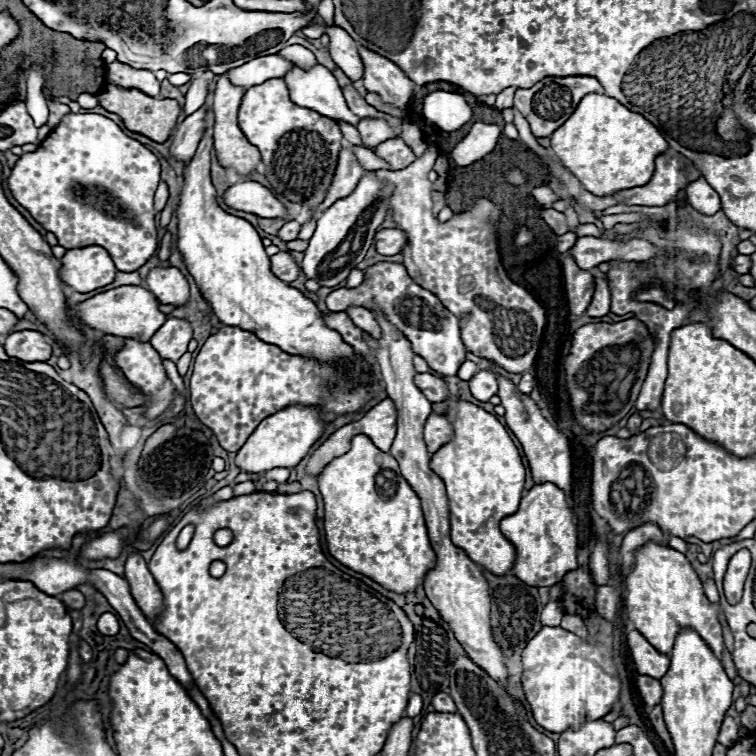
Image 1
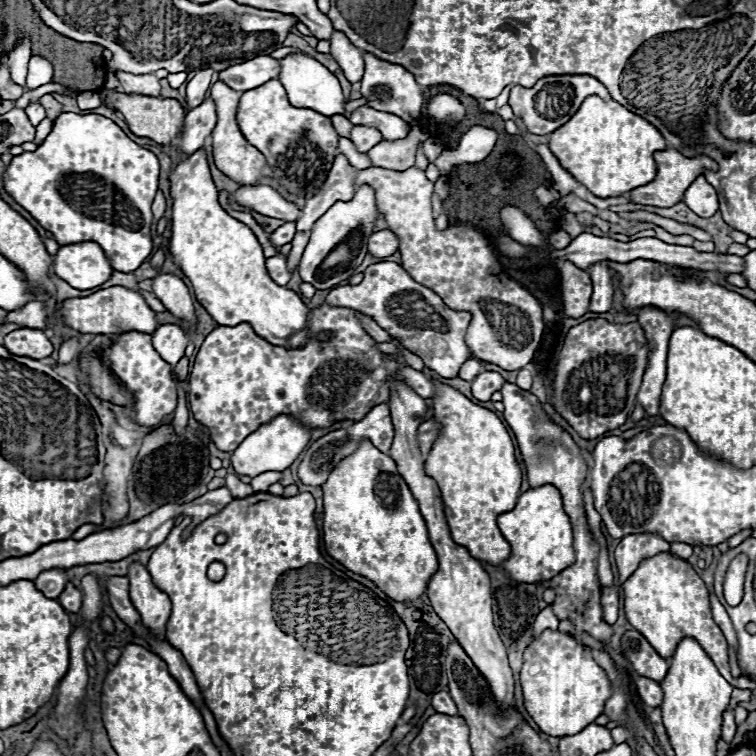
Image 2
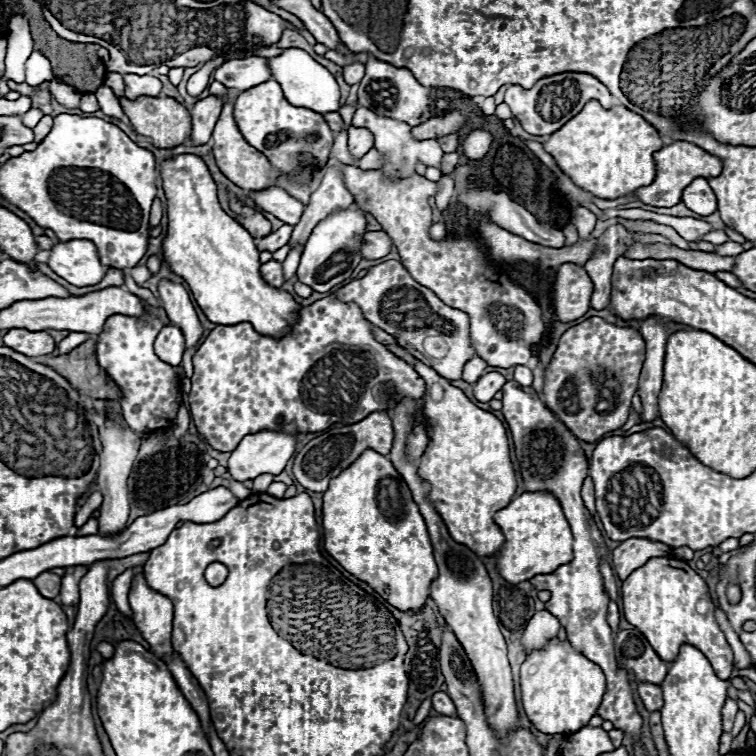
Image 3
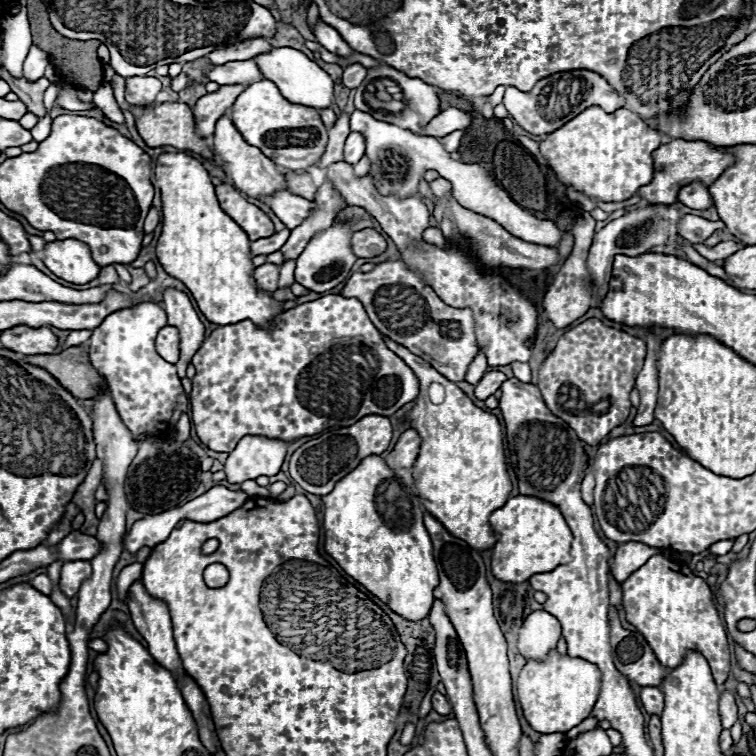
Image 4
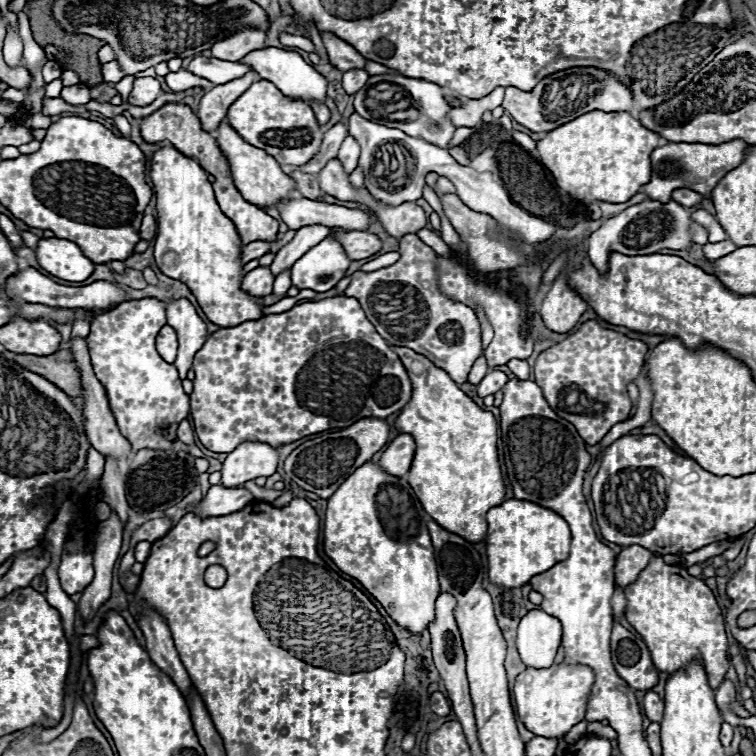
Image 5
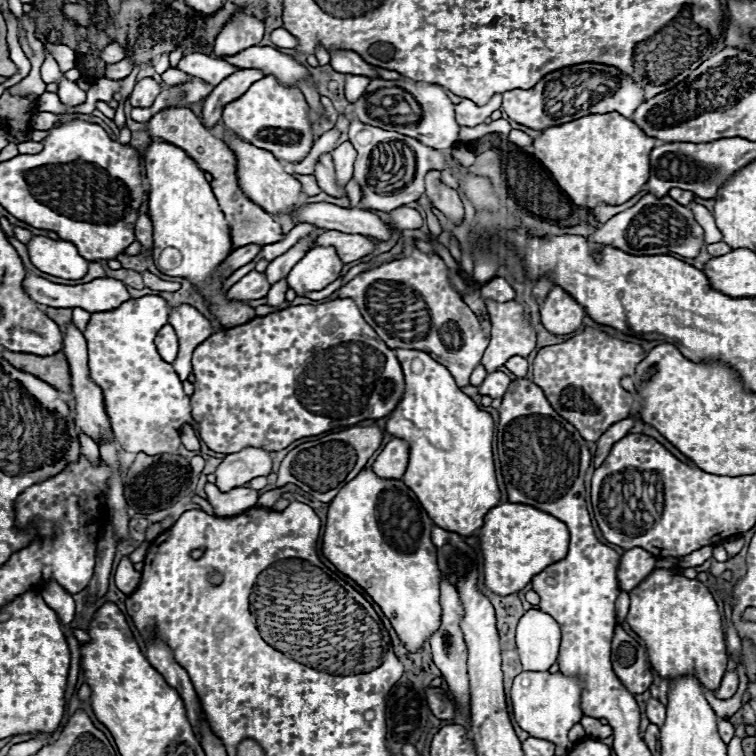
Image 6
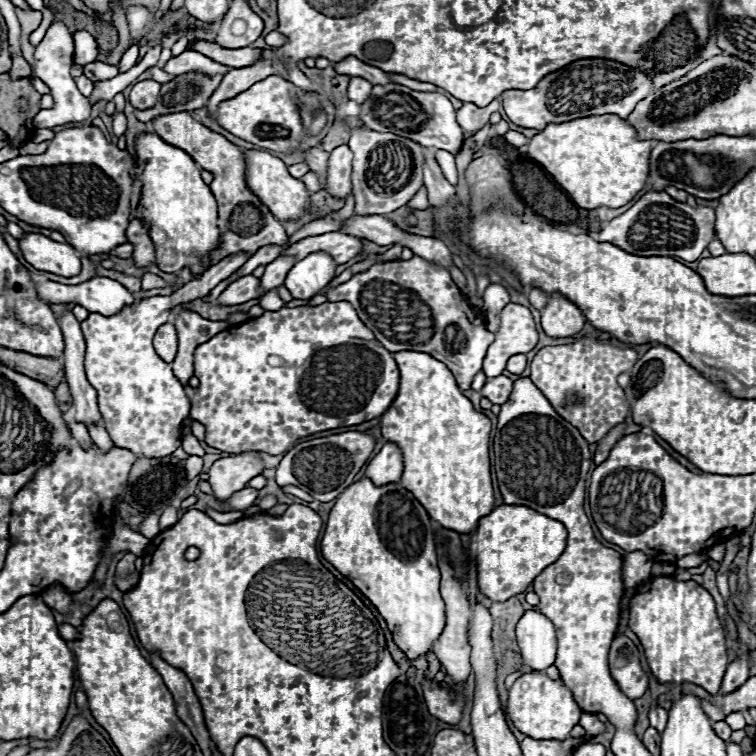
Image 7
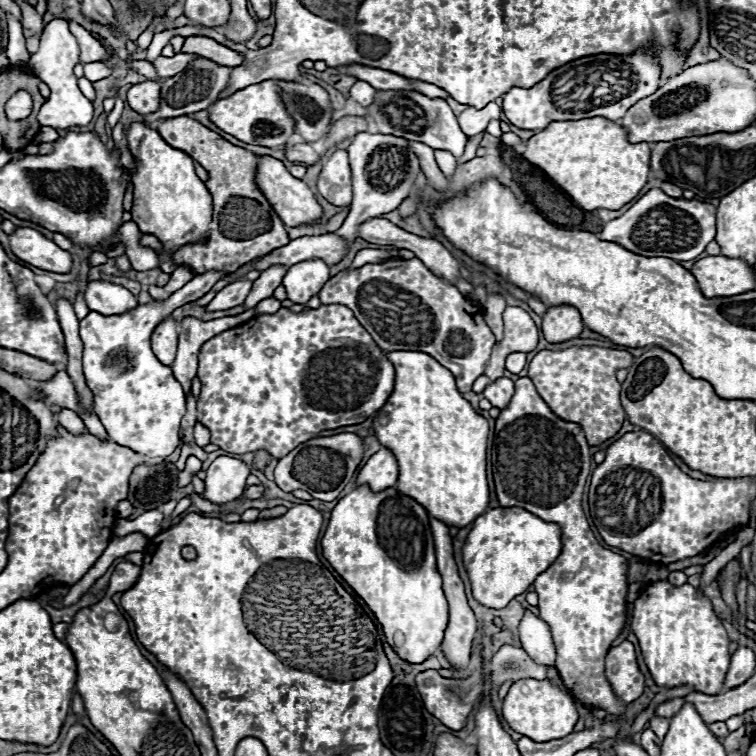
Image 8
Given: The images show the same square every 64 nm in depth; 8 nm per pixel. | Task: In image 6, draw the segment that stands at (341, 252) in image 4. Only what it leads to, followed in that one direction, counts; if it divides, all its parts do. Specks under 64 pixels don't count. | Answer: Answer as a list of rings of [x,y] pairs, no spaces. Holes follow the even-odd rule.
[[[314,246],[306,256],[290,270],[288,286],[296,290],[298,296],[306,292],[324,290],[328,284],[338,280],[342,274],[344,262],[340,260],[336,248],[332,246]]]

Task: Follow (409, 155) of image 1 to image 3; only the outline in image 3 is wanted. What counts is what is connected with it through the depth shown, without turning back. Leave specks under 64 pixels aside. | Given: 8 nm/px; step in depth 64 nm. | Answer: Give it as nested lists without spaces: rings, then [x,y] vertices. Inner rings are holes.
[[[452,110],[452,112],[430,118],[428,122],[412,128],[412,136],[414,136],[414,140],[440,138],[440,136],[448,136],[448,134],[458,132],[462,128],[462,124],[464,124],[464,116],[458,110]],[[372,148],[362,160],[360,160],[360,168],[362,170],[376,170],[380,164],[384,164],[382,152],[376,152],[376,148]]]

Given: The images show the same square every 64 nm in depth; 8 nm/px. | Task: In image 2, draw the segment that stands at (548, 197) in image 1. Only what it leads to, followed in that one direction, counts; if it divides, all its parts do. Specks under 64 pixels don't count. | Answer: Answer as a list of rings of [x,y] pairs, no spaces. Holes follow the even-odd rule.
[[[539,186],[535,191],[534,195],[537,200],[543,205],[544,207],[549,207],[550,205],[553,206],[560,199],[560,194],[551,187],[551,190],[547,186]]]

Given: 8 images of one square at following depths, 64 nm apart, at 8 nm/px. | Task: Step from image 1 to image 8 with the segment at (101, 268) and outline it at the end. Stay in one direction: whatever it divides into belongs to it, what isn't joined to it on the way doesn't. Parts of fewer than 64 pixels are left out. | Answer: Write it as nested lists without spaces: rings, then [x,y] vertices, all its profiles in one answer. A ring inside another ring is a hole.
[[[16,228],[16,232],[10,234],[10,246],[20,260],[48,272],[66,274],[74,266],[68,250],[56,246],[52,240],[32,228]]]

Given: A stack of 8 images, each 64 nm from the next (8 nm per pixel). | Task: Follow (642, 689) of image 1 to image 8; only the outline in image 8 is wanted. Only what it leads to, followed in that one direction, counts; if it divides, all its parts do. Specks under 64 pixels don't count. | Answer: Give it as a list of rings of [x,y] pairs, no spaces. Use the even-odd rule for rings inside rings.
[[[652,716],[650,718],[650,728],[656,732],[658,738],[664,738],[666,732],[668,732],[668,718],[662,718],[662,716]]]

